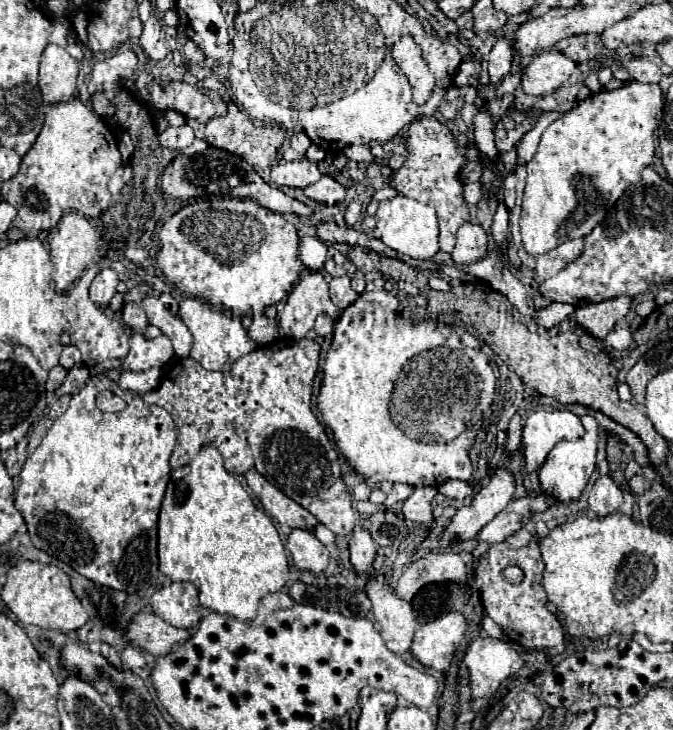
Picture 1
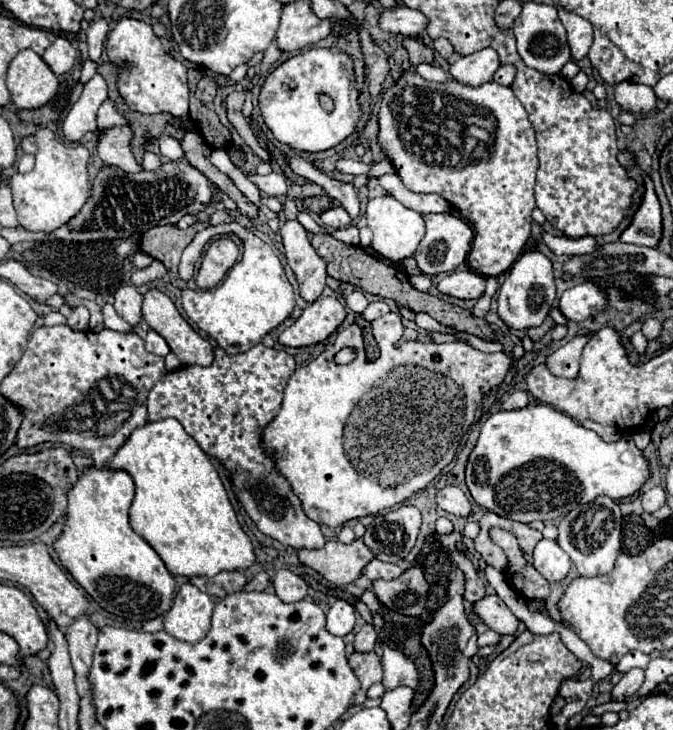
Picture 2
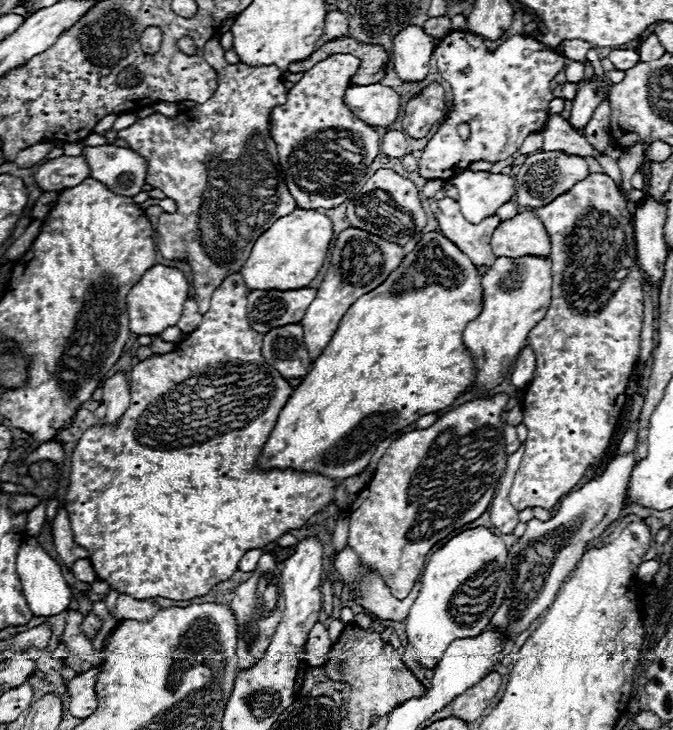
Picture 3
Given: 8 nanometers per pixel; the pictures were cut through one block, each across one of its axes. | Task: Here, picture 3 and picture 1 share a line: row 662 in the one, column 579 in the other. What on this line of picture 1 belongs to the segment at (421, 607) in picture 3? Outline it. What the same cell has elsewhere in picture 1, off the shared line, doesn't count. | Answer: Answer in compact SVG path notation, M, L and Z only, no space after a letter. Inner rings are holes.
M540 408L528 416L522 432L526 468L534 472L556 442L566 438L584 436L580 418L570 410L548 410Z

